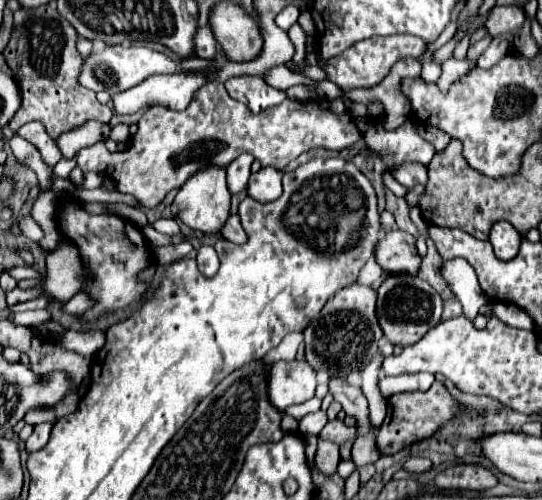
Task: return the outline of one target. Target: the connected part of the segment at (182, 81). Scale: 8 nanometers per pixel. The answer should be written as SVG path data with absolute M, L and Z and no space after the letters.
M218 52L218 56L212 60L212 64L206 68L206 70L196 70L196 72L178 72L178 74L168 74L168 76L150 76L146 78L146 82L126 90L126 92L120 92L116 96L112 96L112 102L114 102L114 110L118 114L136 114L140 108L150 108L154 104L160 104L160 106L166 106L170 110L184 110L192 98L192 94L196 90L200 90L206 82L210 82L210 76L216 74L220 68L222 68L222 58L224 52Z

